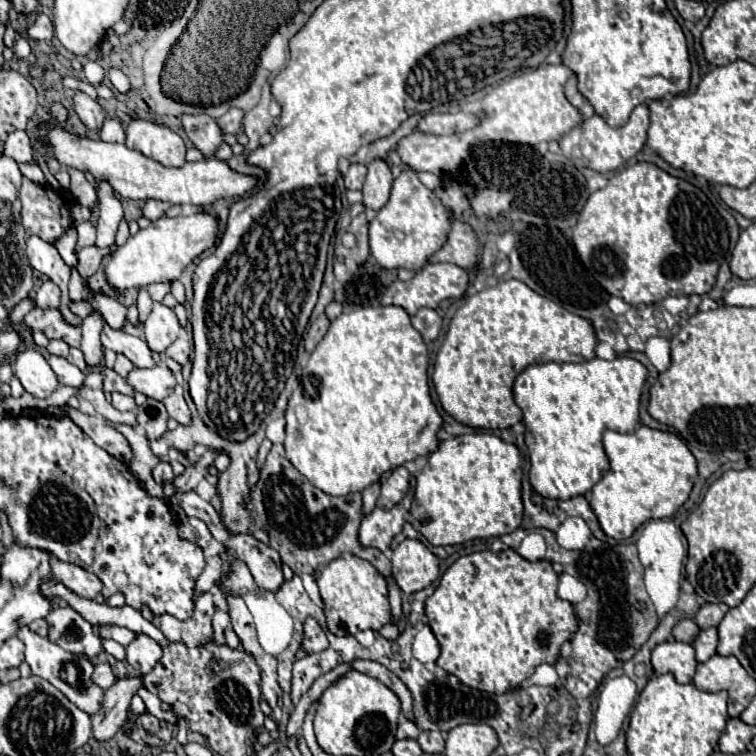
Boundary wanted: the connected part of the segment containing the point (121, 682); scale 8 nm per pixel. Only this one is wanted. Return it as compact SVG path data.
M123 675L123 677L117 677L109 689L105 689L103 705L99 707L99 713L91 717L95 739L105 741L105 739L111 739L119 731L121 723L127 719L131 699L133 695L137 695L141 687L143 687L141 675L139 677Z

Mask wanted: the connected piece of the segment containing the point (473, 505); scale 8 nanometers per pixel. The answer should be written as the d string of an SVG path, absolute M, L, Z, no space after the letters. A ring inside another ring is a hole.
M473 433L473 435L461 435L461 437L451 437L449 441L439 443L439 449L433 451L429 455L427 465L423 467L423 471L417 475L417 487L415 487L415 499L413 499L413 507L411 507L411 525L415 527L415 531L419 531L431 545L457 545L457 543L465 543L471 539L483 539L483 537L499 537L505 533L513 533L523 519L523 501L521 501L521 455L519 449L513 443L505 443L503 439L489 435L489 433Z

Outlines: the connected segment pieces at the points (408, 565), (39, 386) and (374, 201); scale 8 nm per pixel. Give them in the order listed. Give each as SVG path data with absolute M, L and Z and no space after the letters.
M405 539L393 549L391 569L405 595L429 587L439 575L439 559L415 539Z
M35 349L17 351L13 373L21 381L25 391L37 399L47 399L59 385L49 363Z
M373 159L369 165L369 173L363 185L363 203L369 209L379 211L391 193L393 185L393 173L385 159Z

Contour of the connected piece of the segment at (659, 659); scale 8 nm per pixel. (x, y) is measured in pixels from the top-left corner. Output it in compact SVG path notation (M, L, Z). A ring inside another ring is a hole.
M665 641L659 643L651 653L651 663L655 673L673 673L677 683L691 683L695 677L695 651L689 643Z

